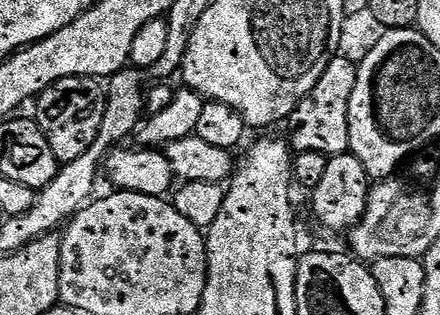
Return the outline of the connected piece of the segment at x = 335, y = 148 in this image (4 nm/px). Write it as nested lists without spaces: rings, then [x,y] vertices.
[[[337,57],[326,65],[318,85],[292,110],[286,128],[292,134],[290,147],[293,152],[313,151],[326,156],[345,154],[350,148],[350,97],[354,97],[357,64]]]

